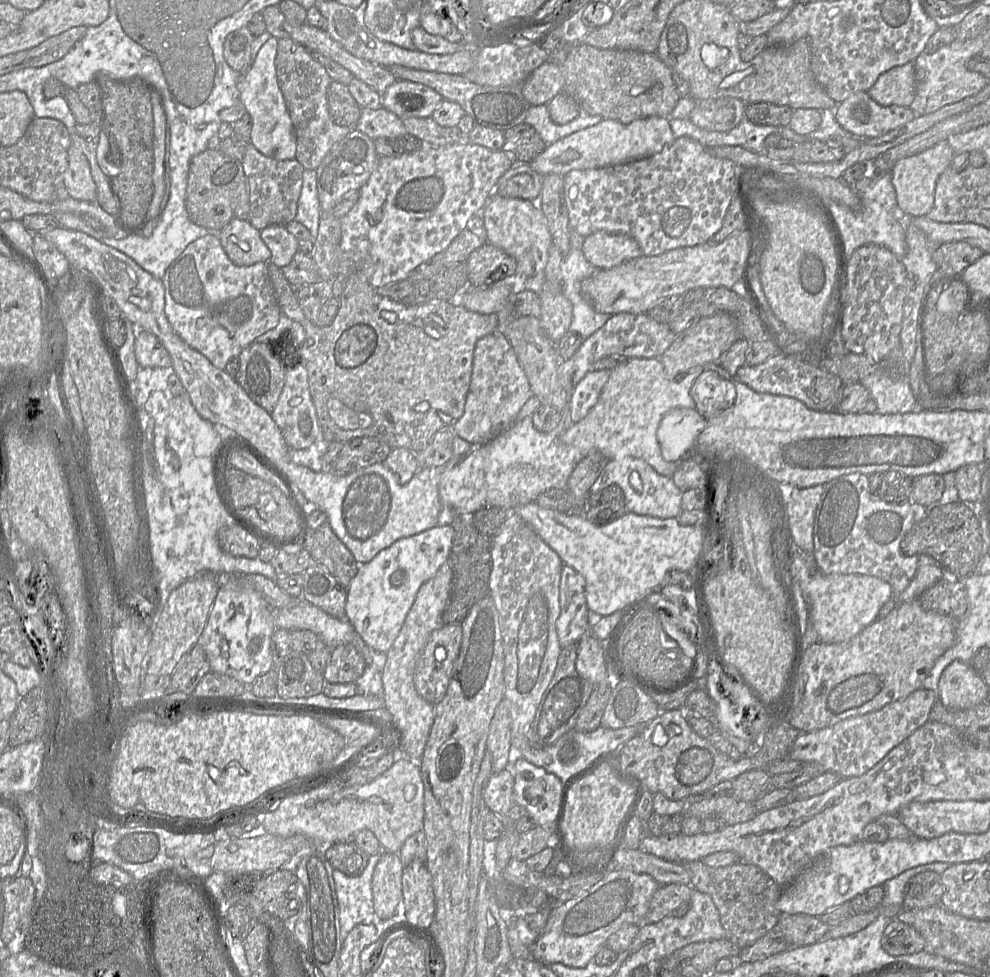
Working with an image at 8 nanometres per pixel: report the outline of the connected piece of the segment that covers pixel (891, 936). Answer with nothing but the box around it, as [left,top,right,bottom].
[881,919,925,956]

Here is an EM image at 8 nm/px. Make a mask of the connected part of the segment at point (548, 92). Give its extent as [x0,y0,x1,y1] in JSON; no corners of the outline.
[521,61,564,106]

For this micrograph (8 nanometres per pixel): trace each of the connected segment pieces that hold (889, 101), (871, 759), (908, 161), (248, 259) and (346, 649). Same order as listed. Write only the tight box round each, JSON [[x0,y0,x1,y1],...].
[[867,62,916,107],[787,687,938,779],[891,140,954,216],[220,219,271,266],[323,645,366,683]]

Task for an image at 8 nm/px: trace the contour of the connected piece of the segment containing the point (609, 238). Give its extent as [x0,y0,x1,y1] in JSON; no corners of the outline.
[581,231,642,270]

